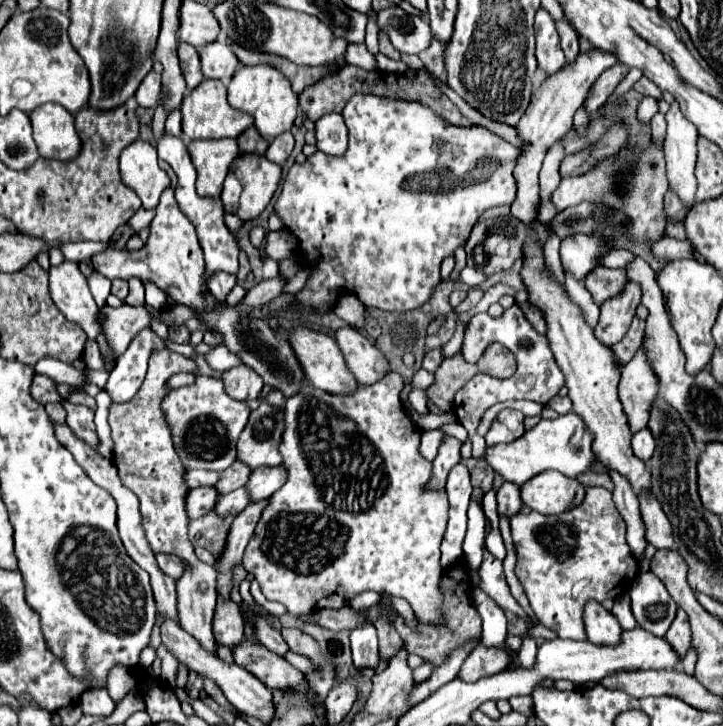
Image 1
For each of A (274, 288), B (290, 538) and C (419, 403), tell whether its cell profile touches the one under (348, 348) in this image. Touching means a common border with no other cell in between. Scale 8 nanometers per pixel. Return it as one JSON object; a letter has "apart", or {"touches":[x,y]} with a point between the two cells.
{"A":"apart","B":{"touches":[371,384]},"C":"apart"}

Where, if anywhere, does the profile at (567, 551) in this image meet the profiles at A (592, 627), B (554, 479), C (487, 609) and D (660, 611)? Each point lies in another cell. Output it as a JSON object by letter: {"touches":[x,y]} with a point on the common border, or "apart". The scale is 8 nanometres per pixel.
{"A":{"touches":[582,615]},"B":{"touches":[561,512]},"C":"apart","D":{"touches":[632,582]}}

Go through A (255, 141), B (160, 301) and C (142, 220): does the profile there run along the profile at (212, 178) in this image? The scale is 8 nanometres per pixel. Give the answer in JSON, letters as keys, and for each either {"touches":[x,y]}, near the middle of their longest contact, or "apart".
{"A":{"touches":[237,145]},"B":"apart","C":"apart"}

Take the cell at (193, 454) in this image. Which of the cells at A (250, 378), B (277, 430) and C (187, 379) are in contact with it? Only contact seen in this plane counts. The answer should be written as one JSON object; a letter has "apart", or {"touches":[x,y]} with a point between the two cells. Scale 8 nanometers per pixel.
{"A":{"touches":[228,395]},"B":{"touches":[240,435]},"C":{"touches":[184,386]}}

